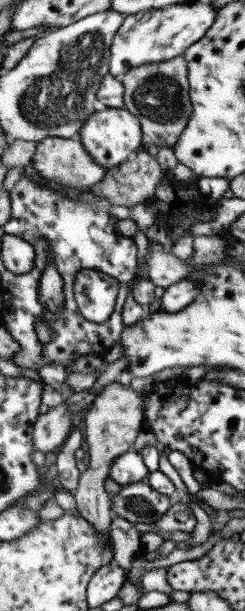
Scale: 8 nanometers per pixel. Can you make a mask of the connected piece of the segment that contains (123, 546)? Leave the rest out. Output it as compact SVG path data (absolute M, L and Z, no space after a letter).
M117 516L111 521L109 534L113 544L114 563L124 569L128 579L134 559L142 553L140 533L132 522Z

